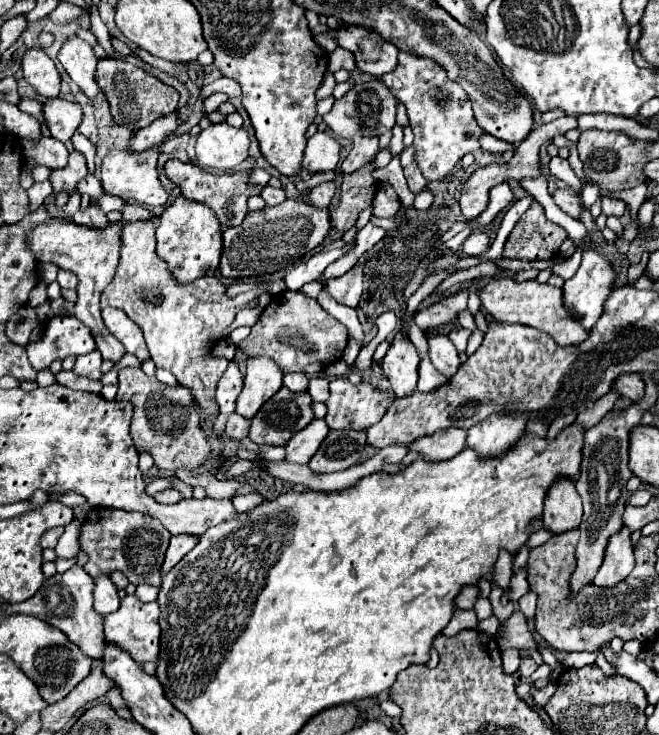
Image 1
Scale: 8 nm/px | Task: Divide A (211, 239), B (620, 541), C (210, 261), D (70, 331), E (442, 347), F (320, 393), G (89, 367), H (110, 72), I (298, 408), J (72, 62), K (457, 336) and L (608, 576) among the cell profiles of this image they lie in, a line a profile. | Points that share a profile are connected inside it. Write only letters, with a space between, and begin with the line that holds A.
A C
B L
D
E
F
G
H
I
J
K

